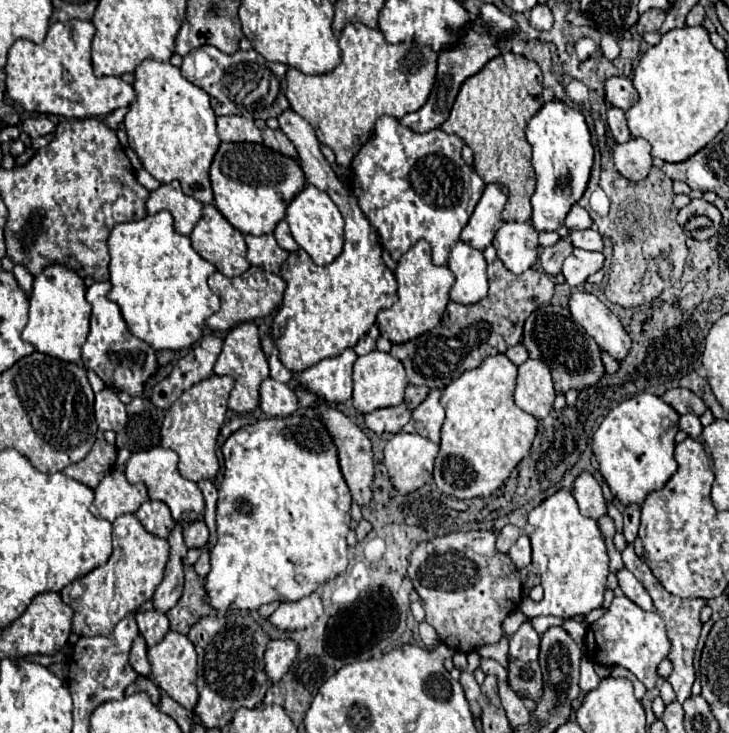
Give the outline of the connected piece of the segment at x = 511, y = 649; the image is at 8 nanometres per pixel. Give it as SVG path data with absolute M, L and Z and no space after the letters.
M526 621L514 635L508 637L508 655L518 661L536 661L540 649L540 635Z

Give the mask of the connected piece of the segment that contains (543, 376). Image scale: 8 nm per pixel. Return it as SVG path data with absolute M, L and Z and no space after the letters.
M528 359L518 367L518 383L514 401L516 405L534 415L536 419L544 419L554 405L554 383L550 369L540 359Z

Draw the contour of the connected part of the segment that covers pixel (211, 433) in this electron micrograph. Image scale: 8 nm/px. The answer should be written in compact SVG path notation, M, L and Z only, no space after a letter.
M210 375L208 379L192 385L186 389L176 403L168 409L164 423L162 423L162 447L172 449L178 453L178 471L184 479L200 481L200 479L214 479L218 473L218 459L216 459L216 437L224 425L226 409L228 409L228 395L234 387L234 379L228 375Z

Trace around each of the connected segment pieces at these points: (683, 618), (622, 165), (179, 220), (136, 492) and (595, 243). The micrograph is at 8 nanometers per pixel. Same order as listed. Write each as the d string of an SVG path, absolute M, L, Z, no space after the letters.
M628 545L624 551L622 551L622 561L624 561L624 567L644 585L644 589L650 593L652 601L654 601L654 607L656 607L656 613L664 619L666 623L666 633L668 633L668 641L672 645L670 653L668 653L668 661L672 663L672 675L668 677L670 685L674 687L674 693L676 693L676 701L678 703L684 703L688 697L690 697L690 689L692 689L692 683L695 681L695 669L694 669L694 654L696 651L696 643L700 639L702 623L700 623L700 609L706 605L704 599L680 599L676 595L670 595L660 583L658 579L652 575L650 567L638 559L638 555L634 553L634 547Z
M630 139L614 149L614 169L628 181L642 181L652 169L650 143L646 139Z
M178 181L160 185L156 191L152 191L146 203L146 209L150 215L162 209L170 211L174 217L174 227L182 235L190 235L194 225L202 217L202 203L194 197L184 195Z
M110 471L94 489L92 513L100 519L114 521L118 515L136 513L148 499L144 483L128 483L122 471Z
M586 229L586 231L572 231L570 239L574 243L574 247L578 249L586 249L586 251L602 251L604 243L602 237L596 229Z

